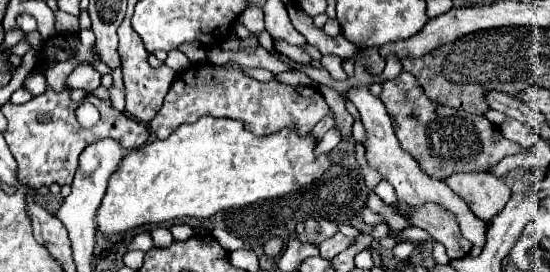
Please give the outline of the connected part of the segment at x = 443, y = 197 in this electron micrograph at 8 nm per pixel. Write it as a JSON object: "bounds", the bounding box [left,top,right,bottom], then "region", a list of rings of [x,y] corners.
{"bounds":[347,86,487,248],"region":[[[365,86],[351,88],[347,92],[347,98],[357,106],[359,116],[361,116],[361,124],[365,128],[365,136],[367,136],[367,140],[363,142],[363,146],[365,146],[365,158],[367,158],[369,166],[375,172],[379,172],[379,176],[393,186],[395,196],[401,202],[405,202],[407,206],[415,206],[415,208],[417,206],[423,206],[423,204],[439,204],[439,206],[447,208],[457,218],[463,238],[467,238],[473,246],[483,248],[485,246],[485,234],[487,234],[487,222],[483,222],[477,216],[473,216],[473,212],[469,210],[469,204],[463,202],[463,198],[459,198],[443,180],[433,180],[427,174],[423,174],[421,168],[417,166],[417,162],[413,162],[413,156],[411,154],[405,154],[401,150],[401,146],[399,146],[399,142],[395,138],[395,132],[393,132],[391,116],[387,114],[383,102],[379,98],[375,98]]]}

